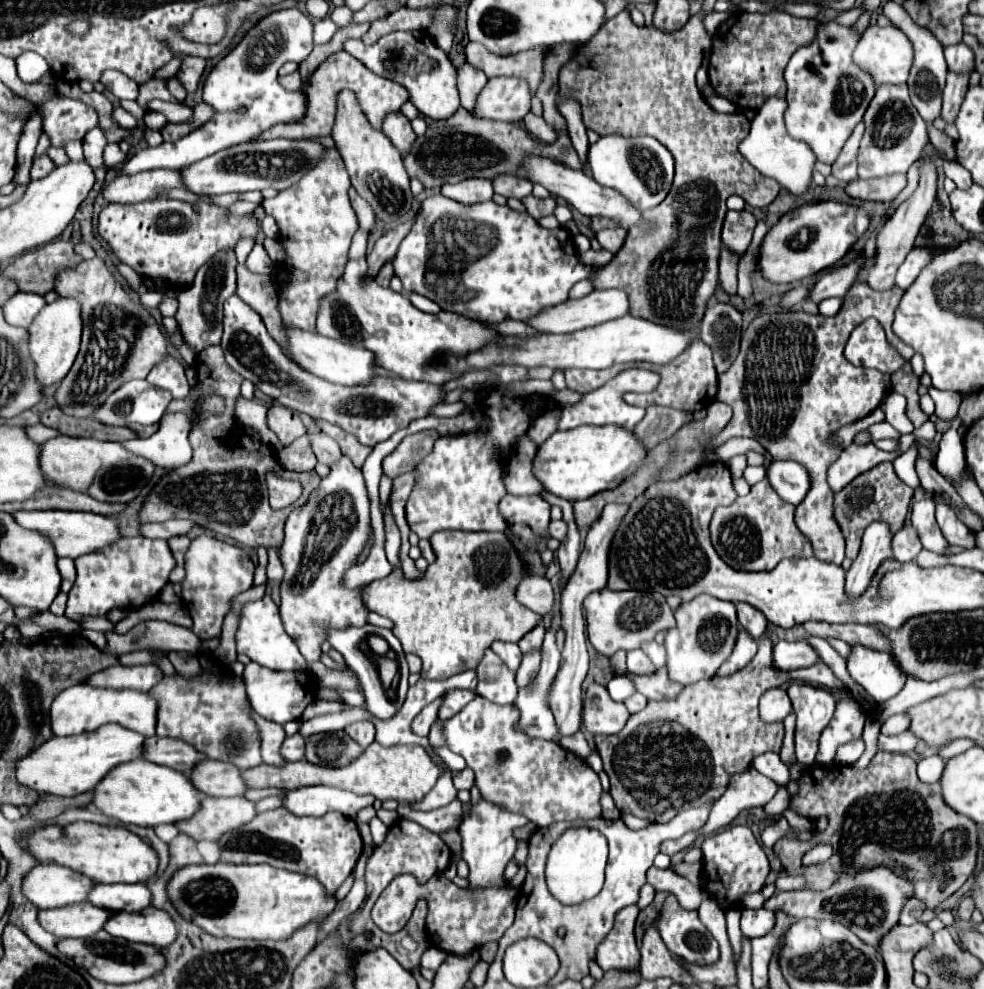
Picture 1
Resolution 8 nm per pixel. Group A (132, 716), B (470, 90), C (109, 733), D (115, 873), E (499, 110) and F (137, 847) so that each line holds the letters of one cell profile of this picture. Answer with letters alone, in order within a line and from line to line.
A
B
C
D F
E

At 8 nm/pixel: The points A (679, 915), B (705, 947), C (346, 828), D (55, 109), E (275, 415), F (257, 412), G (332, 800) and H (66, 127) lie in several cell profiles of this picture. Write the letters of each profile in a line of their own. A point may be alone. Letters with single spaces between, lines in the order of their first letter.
A B
C
D H
E
F
G

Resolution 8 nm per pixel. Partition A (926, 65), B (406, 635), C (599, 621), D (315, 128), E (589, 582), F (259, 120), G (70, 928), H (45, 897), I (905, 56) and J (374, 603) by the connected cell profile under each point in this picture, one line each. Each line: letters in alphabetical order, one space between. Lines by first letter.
A
B J
C
D
E
F
G
H
I

